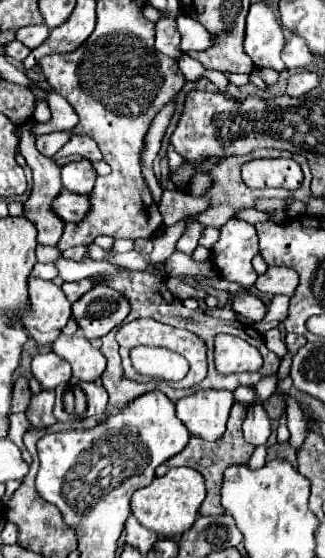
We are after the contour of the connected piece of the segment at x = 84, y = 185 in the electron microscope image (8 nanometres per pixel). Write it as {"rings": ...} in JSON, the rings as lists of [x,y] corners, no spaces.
{"rings":[[[78,160],[62,166],[62,184],[70,192],[90,194],[94,188],[94,178],[96,170],[92,164],[88,164],[88,160]]]}

